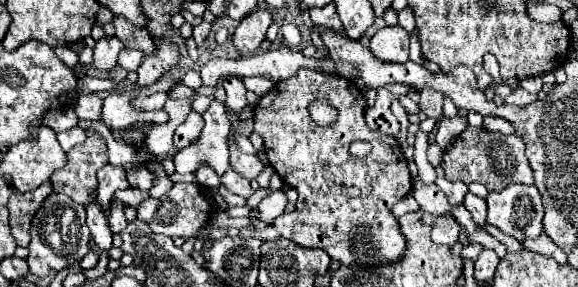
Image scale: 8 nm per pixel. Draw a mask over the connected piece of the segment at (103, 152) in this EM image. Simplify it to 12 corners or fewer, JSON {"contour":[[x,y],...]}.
{"contour":[[94,129],[50,179],[74,203],[98,203],[96,171],[110,163]]}

